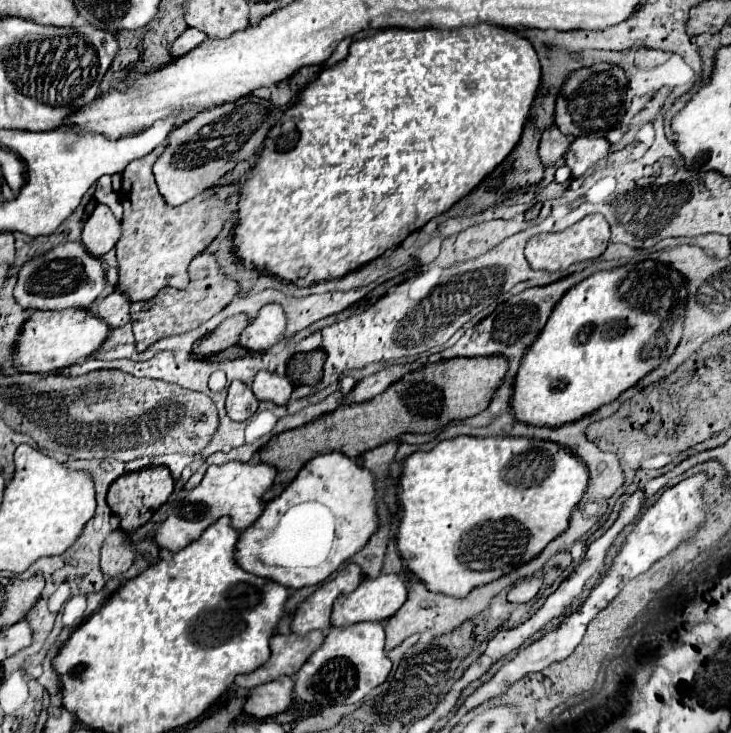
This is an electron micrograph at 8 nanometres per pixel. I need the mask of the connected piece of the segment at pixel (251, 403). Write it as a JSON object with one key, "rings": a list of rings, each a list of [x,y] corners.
{"rings":[[[233,381],[229,385],[229,393],[227,393],[227,415],[233,421],[247,421],[249,417],[255,415],[259,407],[257,397],[253,395],[253,391],[241,383],[241,381]]]}

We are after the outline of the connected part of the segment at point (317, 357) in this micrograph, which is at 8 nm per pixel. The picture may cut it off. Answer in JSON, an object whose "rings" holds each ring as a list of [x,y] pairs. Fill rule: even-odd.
{"rings":[[[325,351],[297,353],[287,363],[287,377],[293,385],[317,385],[323,377]]]}

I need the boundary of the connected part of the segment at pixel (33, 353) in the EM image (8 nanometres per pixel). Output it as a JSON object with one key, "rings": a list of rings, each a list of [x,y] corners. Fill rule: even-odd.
{"rings":[[[83,309],[63,311],[35,311],[21,331],[21,339],[15,347],[15,363],[27,373],[57,373],[73,365],[81,357],[91,357],[107,339],[109,325],[101,317],[93,317]]]}

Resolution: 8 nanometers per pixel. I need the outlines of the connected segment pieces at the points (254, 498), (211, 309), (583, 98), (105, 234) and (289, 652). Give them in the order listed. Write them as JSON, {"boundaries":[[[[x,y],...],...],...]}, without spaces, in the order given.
{"boundaries":[[[[231,461],[225,465],[211,465],[203,477],[203,481],[185,497],[183,505],[167,517],[167,521],[159,527],[155,541],[159,547],[169,551],[181,551],[191,541],[201,537],[201,533],[211,527],[219,517],[227,515],[233,521],[237,531],[251,527],[263,513],[265,501],[261,499],[273,485],[277,477],[277,469],[267,463],[241,463]]],[[[201,253],[199,257],[195,257],[189,265],[189,275],[191,275],[191,283],[187,285],[187,289],[165,287],[155,297],[131,305],[131,323],[139,351],[147,349],[149,345],[153,345],[163,337],[181,335],[207,323],[213,315],[225,309],[241,291],[241,283],[223,273],[213,253]]],[[[597,63],[593,67],[573,71],[557,97],[557,127],[561,129],[561,133],[571,137],[605,137],[609,129],[621,125],[627,89],[627,77],[621,67]]],[[[97,205],[83,227],[83,245],[95,257],[105,255],[121,239],[121,221],[109,211],[107,205]]],[[[313,631],[307,633],[303,637],[295,637],[293,635],[273,635],[271,639],[271,659],[245,675],[237,675],[235,683],[243,689],[253,689],[257,685],[269,683],[281,675],[297,675],[297,671],[301,669],[301,665],[309,659],[309,655],[313,651],[317,651],[325,641],[325,633],[321,631]]]]}

